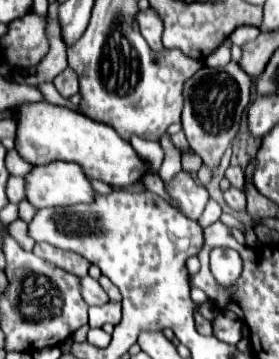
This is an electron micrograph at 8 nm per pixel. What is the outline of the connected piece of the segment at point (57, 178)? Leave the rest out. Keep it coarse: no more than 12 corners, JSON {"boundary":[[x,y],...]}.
{"boundary":[[76,163],[34,165],[26,199],[36,207],[90,203]]}

